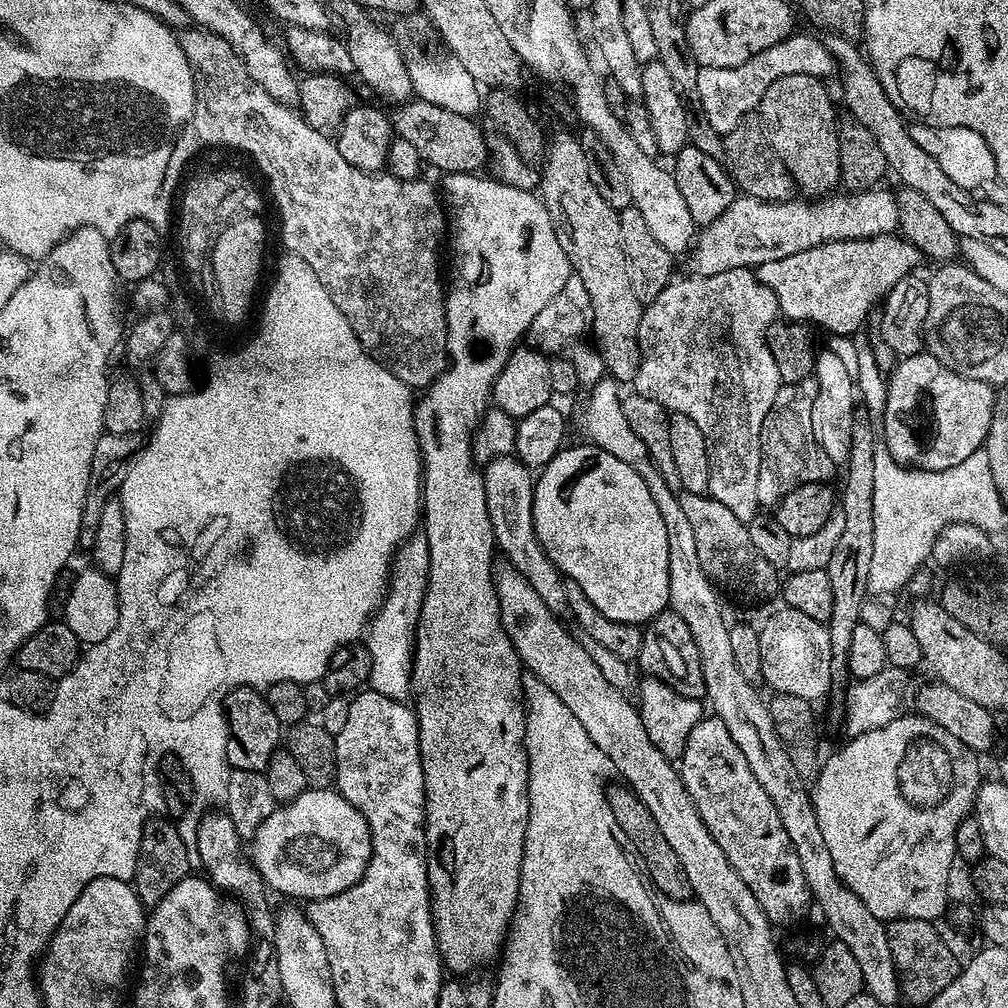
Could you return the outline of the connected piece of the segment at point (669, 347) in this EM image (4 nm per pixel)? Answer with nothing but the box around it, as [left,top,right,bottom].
[634,268,781,522]

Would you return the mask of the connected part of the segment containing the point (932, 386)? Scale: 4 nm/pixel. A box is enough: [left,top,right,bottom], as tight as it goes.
[882,351,997,472]

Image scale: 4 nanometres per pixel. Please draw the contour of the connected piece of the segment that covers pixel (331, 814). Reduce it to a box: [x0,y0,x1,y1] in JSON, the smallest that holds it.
[250,787,372,902]

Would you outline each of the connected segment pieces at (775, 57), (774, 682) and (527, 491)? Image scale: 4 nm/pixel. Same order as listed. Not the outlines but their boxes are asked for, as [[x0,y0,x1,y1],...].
[[698,34,837,137],[759,606,832,702],[483,455,568,614]]

